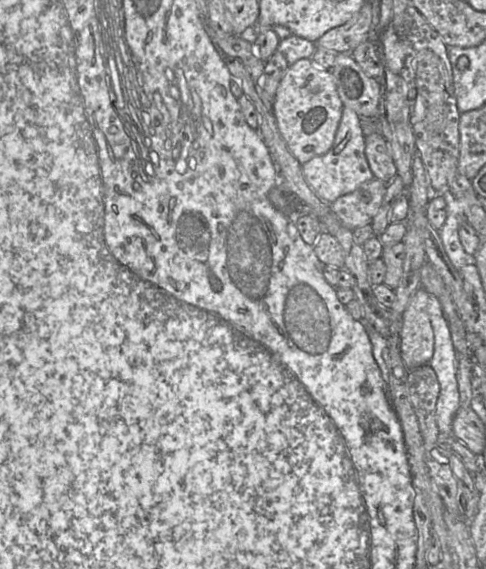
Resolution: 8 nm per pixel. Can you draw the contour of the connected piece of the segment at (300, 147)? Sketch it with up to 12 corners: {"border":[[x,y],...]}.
{"border":[[289,65],[272,106],[300,164],[331,149],[344,105],[330,70]]}

